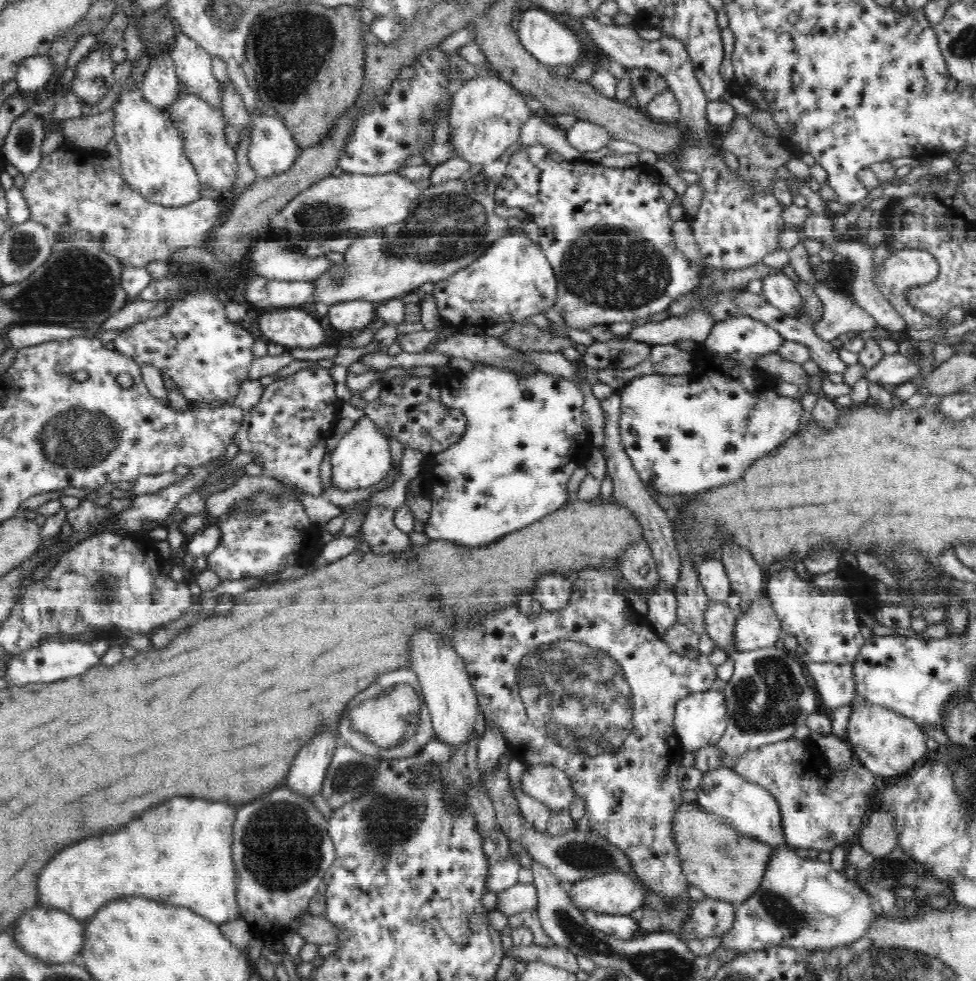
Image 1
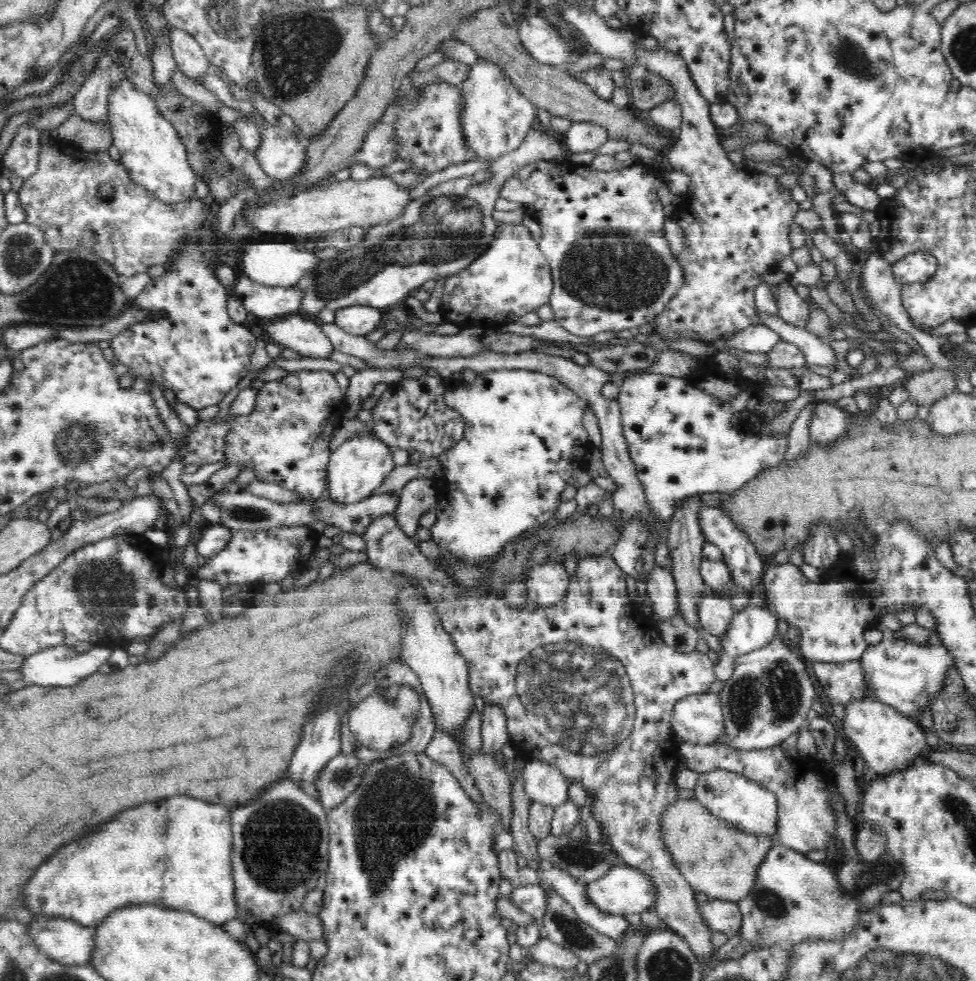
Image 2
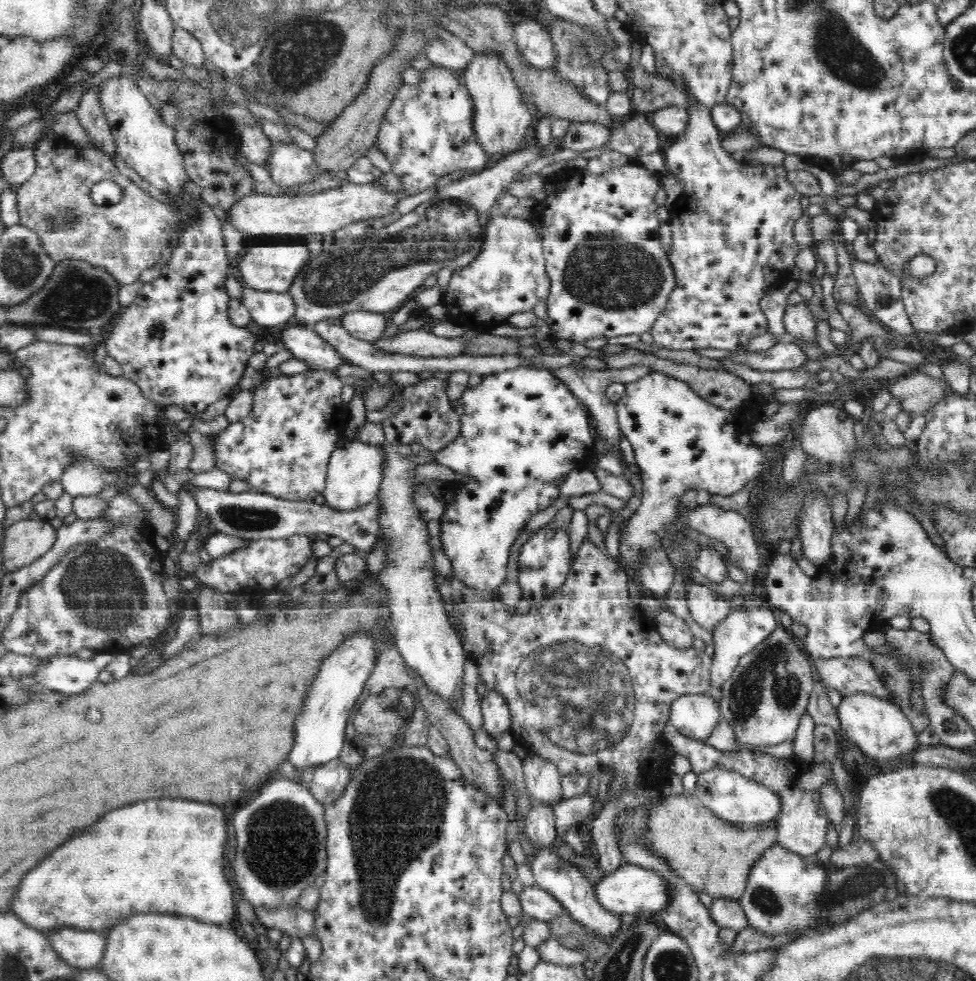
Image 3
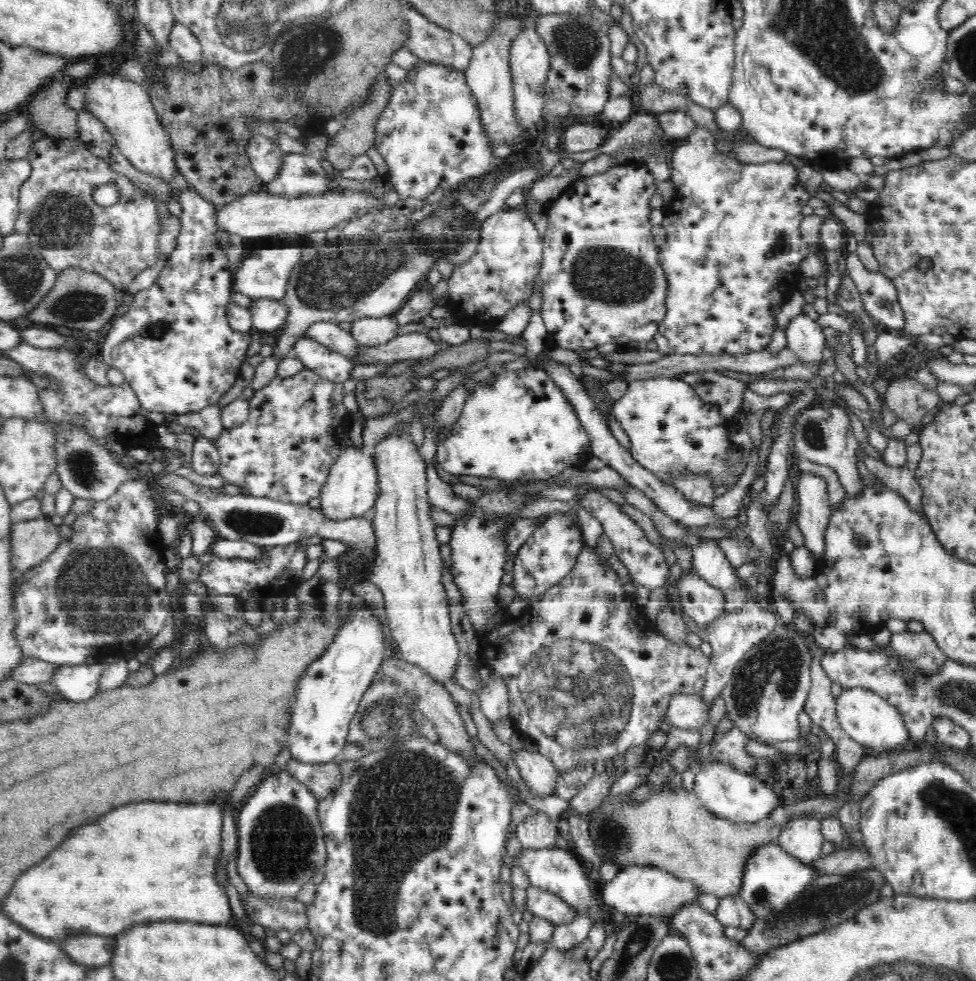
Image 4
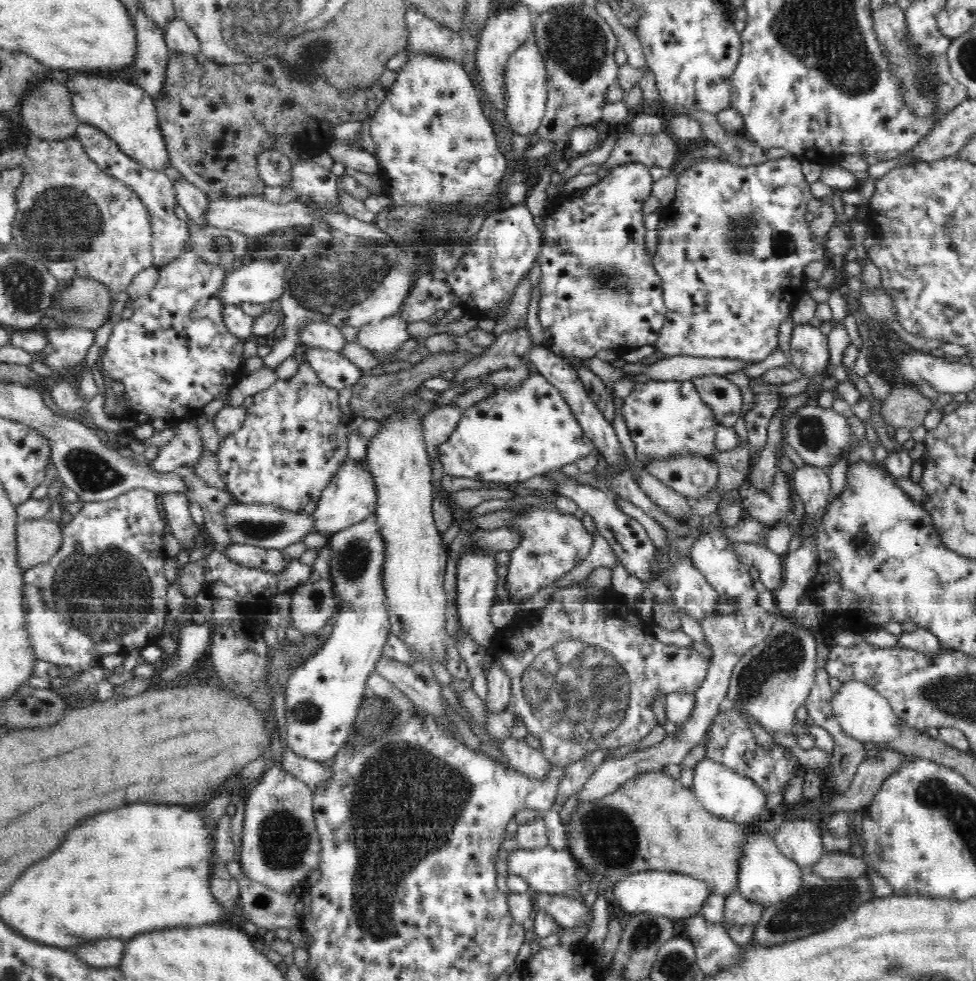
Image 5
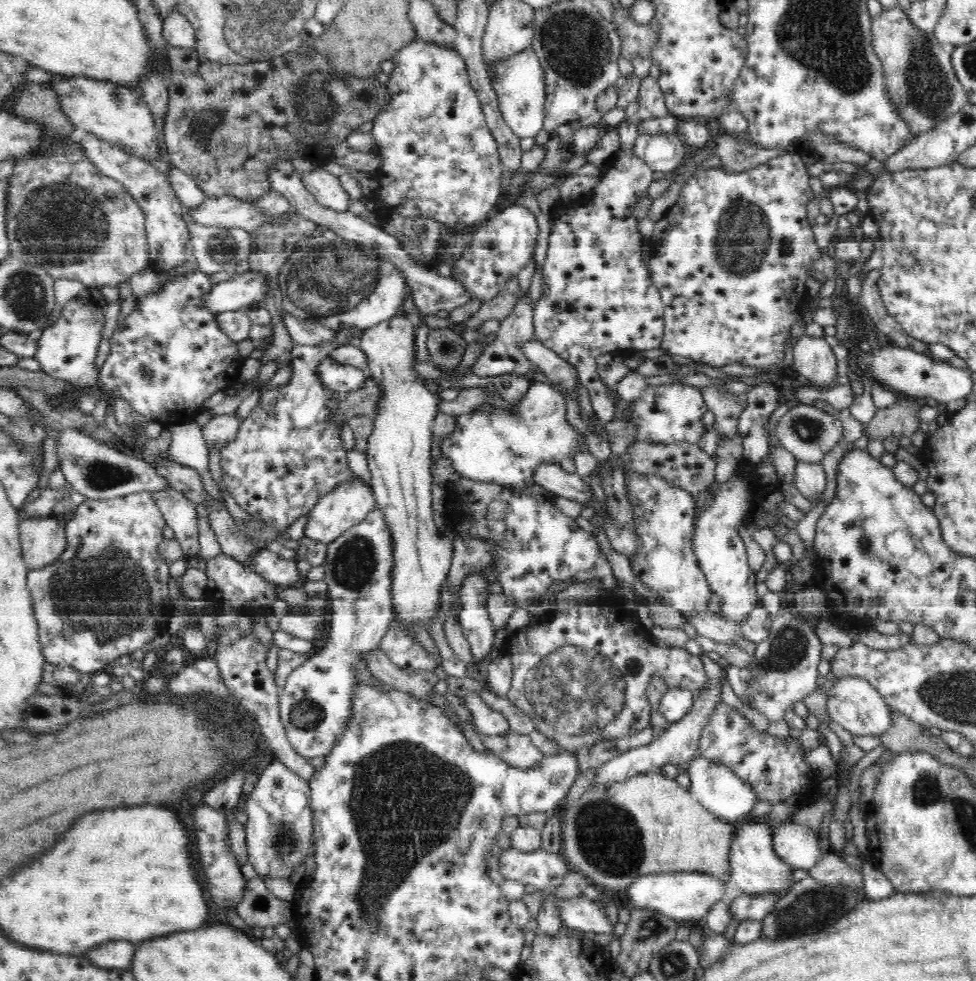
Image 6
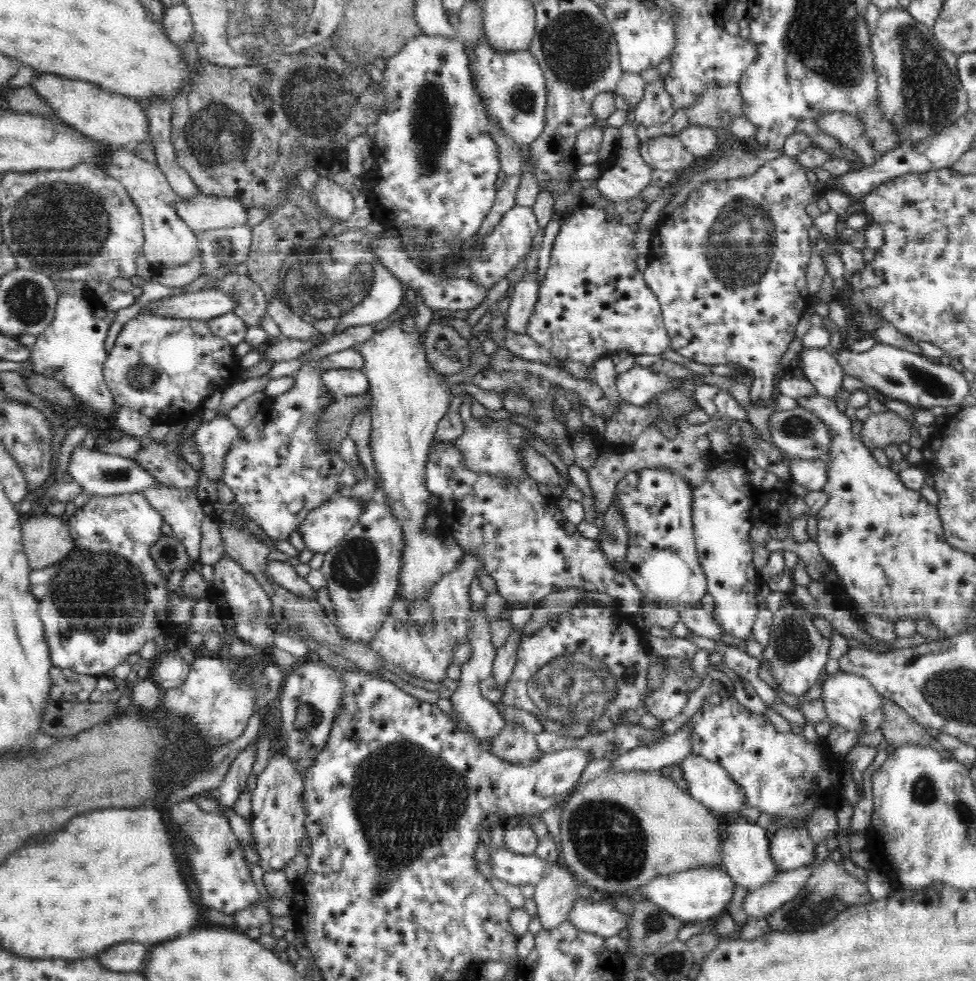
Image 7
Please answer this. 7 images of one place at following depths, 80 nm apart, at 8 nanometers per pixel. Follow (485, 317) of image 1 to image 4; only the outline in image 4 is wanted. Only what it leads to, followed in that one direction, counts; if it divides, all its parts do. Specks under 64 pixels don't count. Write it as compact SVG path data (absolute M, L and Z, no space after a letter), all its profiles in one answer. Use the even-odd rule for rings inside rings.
M501 209L490 215L479 225L479 239L475 246L475 254L468 262L454 269L447 280L450 304L459 307L470 318L472 323L494 323L502 316L506 316L510 309L520 304L526 304L530 296L534 296L534 280L541 278L542 235L538 233L534 223L530 221L526 210Z

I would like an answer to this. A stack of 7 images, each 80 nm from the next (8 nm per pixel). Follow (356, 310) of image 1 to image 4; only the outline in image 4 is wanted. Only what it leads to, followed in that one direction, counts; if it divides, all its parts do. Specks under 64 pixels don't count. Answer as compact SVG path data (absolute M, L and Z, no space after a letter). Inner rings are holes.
M394 316L372 318L366 317L351 322L350 332L354 340L369 347L389 344L398 336L396 330L401 324Z

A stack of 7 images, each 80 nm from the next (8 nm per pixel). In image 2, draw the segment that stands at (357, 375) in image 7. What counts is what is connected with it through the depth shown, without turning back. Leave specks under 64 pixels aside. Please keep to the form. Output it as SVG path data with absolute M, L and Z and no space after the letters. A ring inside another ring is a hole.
M299 313L269 321L266 332L281 348L292 349L309 359L329 359L334 350L318 320Z

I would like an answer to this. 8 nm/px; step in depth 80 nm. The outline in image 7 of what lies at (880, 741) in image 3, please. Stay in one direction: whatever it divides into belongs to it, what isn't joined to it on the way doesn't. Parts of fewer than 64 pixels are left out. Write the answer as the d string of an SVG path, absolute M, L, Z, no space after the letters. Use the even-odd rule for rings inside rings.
M838 671L824 680L821 698L828 718L832 723L848 730L870 734L880 728L884 722L884 705L882 697L872 683L862 675L850 674L849 671Z

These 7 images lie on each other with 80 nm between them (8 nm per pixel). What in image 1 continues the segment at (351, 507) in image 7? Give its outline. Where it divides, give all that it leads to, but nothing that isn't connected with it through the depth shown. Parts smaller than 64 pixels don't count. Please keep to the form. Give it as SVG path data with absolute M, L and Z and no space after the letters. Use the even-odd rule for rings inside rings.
M366 415L359 418L346 431L346 434L341 436L330 454L333 484L343 492L354 492L358 488L378 486L389 476L390 470L394 466L388 440L389 438L384 435L384 431L374 426L374 422Z

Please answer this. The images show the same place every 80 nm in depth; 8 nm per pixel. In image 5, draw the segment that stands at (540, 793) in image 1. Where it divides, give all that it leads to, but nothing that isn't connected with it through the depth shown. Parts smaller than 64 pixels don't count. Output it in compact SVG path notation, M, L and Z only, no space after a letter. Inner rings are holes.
M511 736L506 739L495 739L496 748L507 758L508 765L530 778L546 778L550 771L550 761L542 750L534 749L522 740L516 740Z

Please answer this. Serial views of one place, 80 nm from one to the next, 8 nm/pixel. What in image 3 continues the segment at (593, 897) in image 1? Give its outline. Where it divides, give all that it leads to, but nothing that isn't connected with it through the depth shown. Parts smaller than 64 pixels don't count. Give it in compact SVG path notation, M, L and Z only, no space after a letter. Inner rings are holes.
M636 864L621 865L608 876L603 875L595 883L594 892L598 902L606 910L619 915L635 914L644 917L660 913L672 901L672 886L669 886L669 879L662 878L656 870L648 870Z

